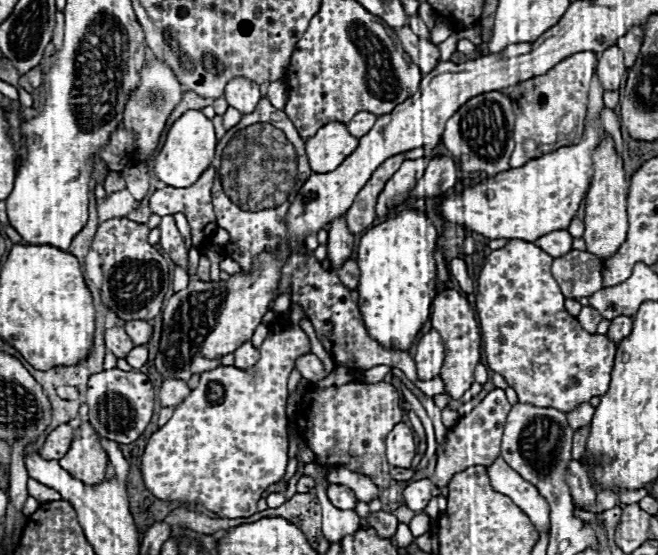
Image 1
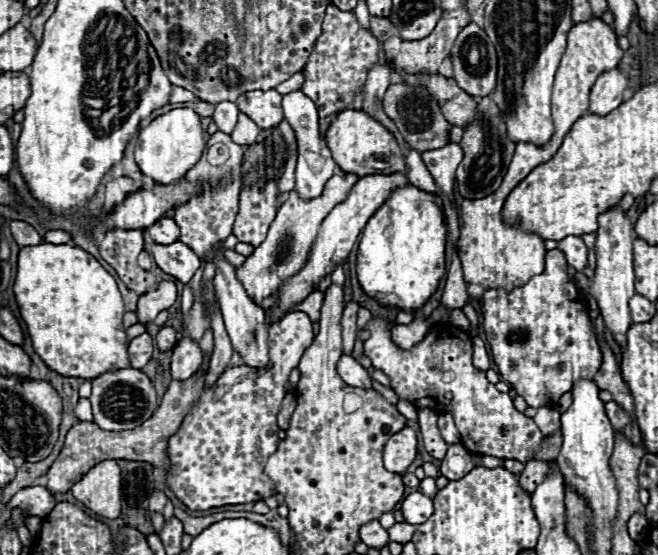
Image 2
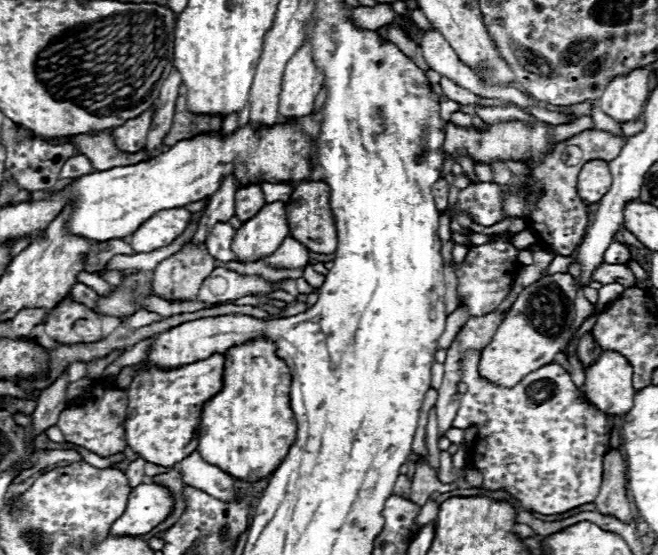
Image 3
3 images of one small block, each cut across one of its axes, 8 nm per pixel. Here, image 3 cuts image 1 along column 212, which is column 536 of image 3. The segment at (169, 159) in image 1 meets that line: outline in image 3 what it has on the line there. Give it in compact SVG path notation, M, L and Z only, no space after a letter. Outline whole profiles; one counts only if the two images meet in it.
M452 122L446 124L446 142L444 142L444 152L446 156L450 154L456 162L460 158L462 152L470 154L474 160L480 160L484 164L490 164L494 158L498 160L508 160L508 158L514 158L514 160L524 160L524 158L538 158L540 154L544 154L546 150L552 148L552 144L548 142L548 134L550 130L542 124L534 126L534 128L528 128L520 122L508 122L508 124L492 124L488 132L478 132L474 128L466 130L466 128L460 128Z

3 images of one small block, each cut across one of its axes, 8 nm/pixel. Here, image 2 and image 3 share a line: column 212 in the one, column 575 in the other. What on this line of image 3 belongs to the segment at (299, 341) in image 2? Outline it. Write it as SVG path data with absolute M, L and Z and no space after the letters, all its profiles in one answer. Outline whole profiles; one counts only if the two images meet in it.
M468 350L464 358L464 384L466 392L462 394L458 414L454 418L454 428L476 426L478 436L474 442L472 464L484 478L486 490L506 490L516 498L524 510L540 514L562 514L576 506L594 502L604 474L604 454L610 450L610 416L592 406L586 396L572 382L570 374L560 364L546 364L524 376L520 384L504 388L488 382L478 372L482 350Z

